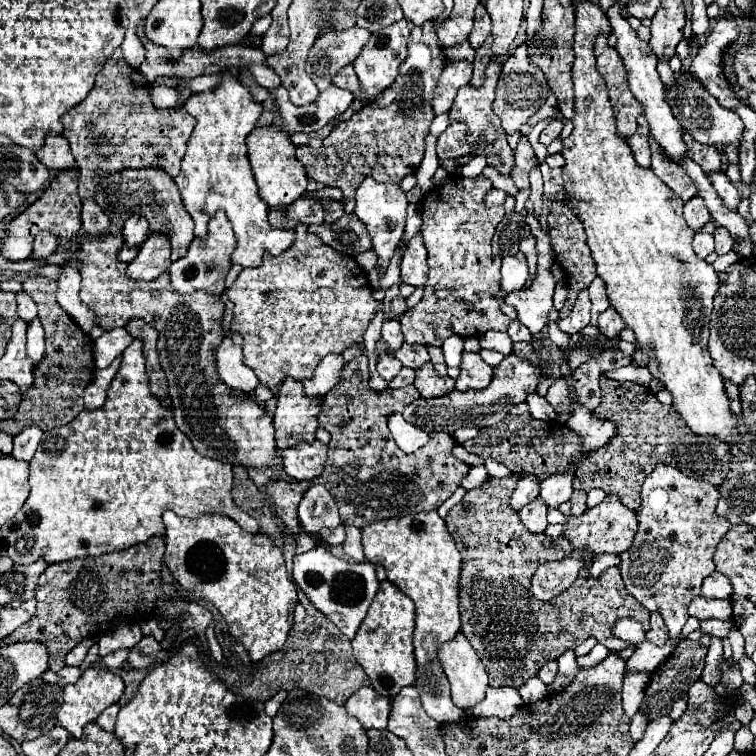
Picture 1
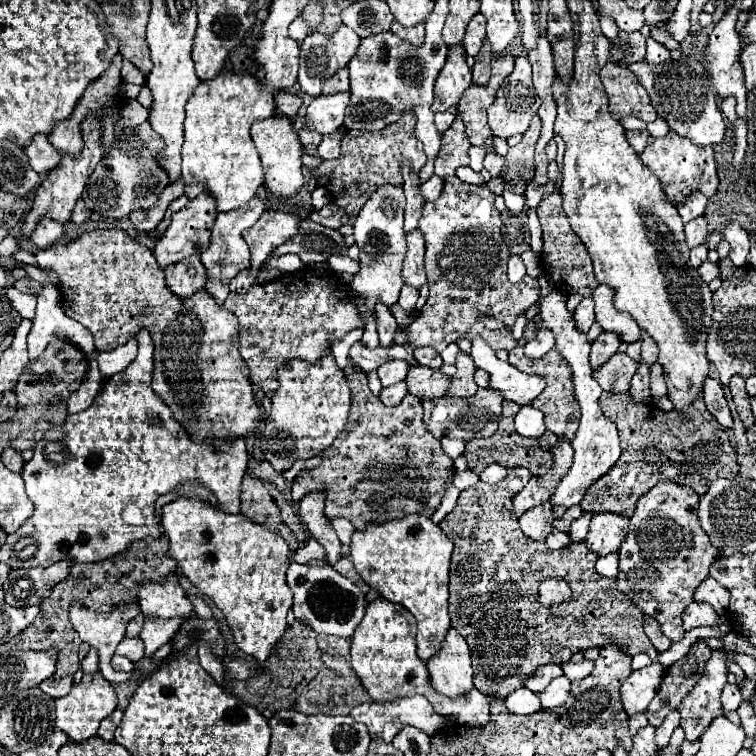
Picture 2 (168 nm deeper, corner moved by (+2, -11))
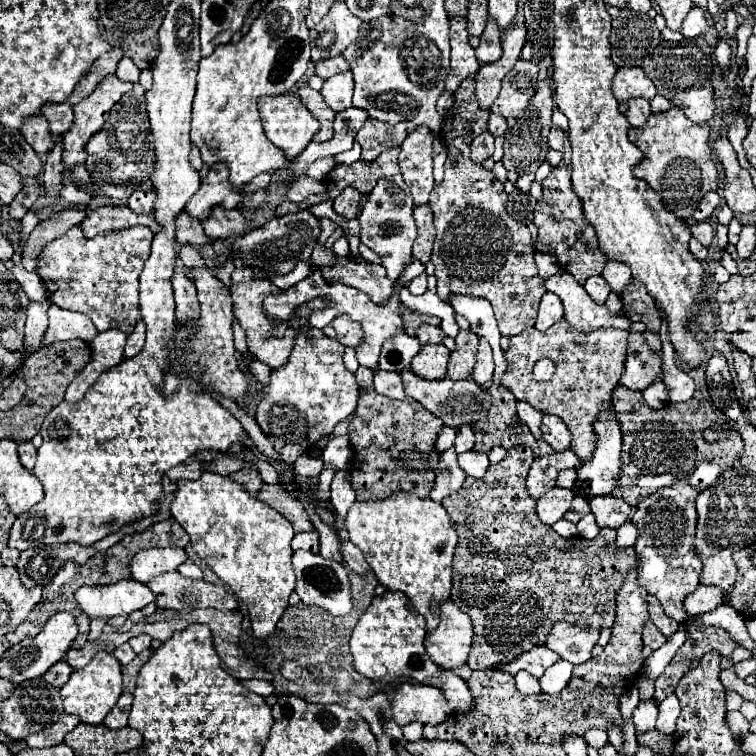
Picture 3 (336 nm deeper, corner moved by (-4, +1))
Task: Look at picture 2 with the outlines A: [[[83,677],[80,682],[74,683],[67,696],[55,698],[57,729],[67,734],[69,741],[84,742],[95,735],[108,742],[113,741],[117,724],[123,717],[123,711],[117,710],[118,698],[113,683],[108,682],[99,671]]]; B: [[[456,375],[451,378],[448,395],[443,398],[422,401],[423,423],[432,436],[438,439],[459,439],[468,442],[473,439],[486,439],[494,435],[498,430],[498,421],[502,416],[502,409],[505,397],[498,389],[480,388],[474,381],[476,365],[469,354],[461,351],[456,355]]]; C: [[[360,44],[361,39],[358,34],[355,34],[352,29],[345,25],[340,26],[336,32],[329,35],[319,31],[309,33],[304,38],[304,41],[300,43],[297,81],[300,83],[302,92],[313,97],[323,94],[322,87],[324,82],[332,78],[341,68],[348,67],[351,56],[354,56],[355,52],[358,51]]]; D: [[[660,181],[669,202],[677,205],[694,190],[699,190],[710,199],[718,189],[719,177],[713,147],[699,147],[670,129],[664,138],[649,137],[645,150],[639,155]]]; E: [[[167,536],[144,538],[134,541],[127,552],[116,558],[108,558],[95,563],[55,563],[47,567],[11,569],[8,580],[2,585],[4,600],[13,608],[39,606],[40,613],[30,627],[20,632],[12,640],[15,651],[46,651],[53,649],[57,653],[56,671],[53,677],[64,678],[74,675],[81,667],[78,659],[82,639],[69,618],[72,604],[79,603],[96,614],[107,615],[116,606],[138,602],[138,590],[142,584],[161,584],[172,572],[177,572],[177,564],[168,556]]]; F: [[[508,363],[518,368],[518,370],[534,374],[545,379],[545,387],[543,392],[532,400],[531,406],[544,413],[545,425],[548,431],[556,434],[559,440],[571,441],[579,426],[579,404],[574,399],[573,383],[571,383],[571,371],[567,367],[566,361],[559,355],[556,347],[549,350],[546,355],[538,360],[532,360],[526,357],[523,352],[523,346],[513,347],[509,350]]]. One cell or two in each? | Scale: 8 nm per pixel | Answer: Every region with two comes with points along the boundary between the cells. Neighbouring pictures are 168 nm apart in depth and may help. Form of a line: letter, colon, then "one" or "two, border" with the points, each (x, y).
A: two, border (116, 709), (99, 724), (96, 730), (97, 734)
B: two, border (479, 387), (469, 397), (448, 395)
C: one
D: one
E: two, border (71, 565), (69, 572), (39, 605)
F: one

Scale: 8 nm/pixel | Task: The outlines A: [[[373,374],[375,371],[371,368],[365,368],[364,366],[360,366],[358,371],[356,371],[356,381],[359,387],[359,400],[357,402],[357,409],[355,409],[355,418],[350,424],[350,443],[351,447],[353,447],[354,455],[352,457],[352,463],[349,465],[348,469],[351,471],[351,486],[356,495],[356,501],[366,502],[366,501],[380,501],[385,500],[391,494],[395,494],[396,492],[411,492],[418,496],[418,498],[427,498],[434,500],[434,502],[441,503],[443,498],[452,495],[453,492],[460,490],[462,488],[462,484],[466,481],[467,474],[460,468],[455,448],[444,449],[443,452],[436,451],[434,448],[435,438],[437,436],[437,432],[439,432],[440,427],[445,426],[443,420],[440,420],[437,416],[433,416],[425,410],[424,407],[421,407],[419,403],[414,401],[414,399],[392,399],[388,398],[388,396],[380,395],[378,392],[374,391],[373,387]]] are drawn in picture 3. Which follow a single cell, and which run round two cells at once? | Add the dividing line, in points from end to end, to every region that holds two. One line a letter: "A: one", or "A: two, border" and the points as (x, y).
A: two, border (439, 453), (434, 475), (429, 496)

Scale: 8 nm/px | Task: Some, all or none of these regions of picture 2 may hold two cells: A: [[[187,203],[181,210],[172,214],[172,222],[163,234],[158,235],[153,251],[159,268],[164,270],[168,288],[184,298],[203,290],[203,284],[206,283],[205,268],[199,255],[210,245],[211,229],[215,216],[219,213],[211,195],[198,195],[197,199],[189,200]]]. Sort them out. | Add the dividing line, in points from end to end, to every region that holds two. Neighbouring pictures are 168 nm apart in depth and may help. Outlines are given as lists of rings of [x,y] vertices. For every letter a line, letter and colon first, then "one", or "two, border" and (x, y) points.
A: two, border (198, 255), (192, 253), (181, 259), (174, 260), (163, 269)

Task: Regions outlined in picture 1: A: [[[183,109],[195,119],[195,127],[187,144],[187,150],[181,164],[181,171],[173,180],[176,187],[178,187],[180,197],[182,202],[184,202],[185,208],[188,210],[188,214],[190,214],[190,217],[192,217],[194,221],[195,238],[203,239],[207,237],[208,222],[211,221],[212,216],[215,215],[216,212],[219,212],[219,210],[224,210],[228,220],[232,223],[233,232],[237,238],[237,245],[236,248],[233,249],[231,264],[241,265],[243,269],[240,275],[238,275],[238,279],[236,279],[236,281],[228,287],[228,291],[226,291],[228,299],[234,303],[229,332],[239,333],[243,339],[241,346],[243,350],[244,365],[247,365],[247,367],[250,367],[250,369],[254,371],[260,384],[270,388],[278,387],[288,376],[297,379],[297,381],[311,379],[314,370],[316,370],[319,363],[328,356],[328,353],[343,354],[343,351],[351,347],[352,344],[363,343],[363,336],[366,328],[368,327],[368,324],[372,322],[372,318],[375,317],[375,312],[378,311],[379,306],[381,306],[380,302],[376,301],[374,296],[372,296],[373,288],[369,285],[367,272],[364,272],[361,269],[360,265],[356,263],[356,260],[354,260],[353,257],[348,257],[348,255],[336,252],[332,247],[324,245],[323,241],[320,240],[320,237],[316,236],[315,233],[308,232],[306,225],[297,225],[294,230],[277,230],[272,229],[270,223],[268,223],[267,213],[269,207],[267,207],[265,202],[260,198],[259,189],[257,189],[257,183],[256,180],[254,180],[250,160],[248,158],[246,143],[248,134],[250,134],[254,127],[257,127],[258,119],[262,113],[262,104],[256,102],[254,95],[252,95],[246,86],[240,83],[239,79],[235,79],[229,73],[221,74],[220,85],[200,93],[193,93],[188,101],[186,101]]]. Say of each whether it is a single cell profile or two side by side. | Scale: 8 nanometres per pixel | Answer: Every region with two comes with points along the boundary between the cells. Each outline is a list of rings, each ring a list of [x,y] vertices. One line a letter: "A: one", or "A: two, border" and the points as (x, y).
A: two, border (292, 231), (295, 240), (287, 249), (275, 255), (266, 253), (258, 265), (243, 268)

